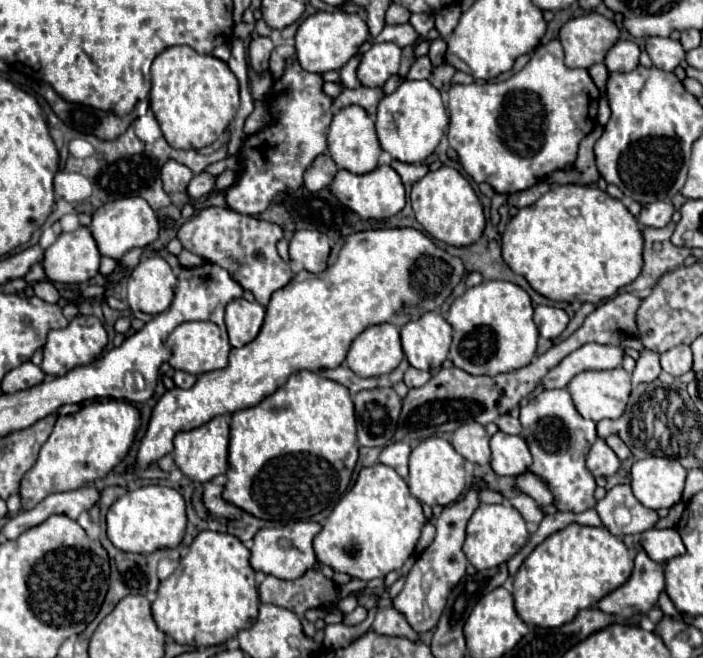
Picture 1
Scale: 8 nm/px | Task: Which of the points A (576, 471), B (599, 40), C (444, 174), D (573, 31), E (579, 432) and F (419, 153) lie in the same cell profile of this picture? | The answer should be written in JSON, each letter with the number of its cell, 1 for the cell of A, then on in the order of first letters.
{"A":1,"B":2,"C":3,"D":2,"E":1,"F":4}

